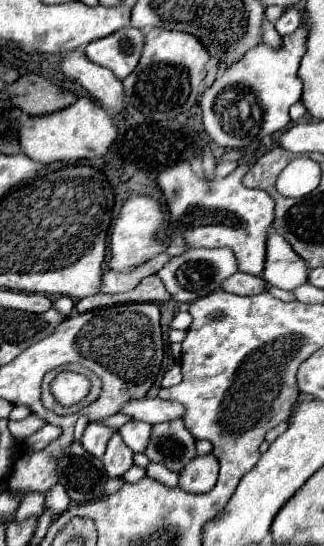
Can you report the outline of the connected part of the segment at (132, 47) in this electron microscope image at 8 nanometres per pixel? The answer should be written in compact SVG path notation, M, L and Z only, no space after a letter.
M121 28L105 38L93 40L85 48L85 56L117 74L117 78L127 78L139 64L141 50L145 44L145 34L139 28Z

